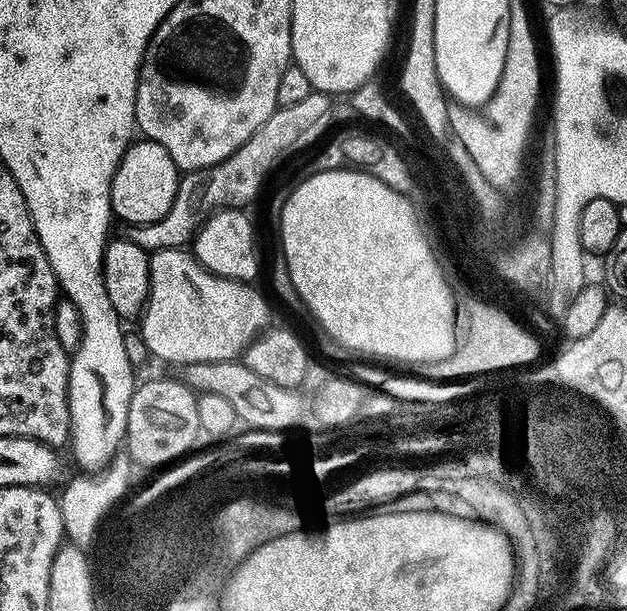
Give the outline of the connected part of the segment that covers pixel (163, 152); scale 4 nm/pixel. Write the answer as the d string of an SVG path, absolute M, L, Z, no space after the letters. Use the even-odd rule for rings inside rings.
M147 138L137 139L124 151L124 157L121 158L112 179L113 217L117 221L125 220L125 225L128 226L158 222L174 202L180 177L181 173L170 158L166 146Z

